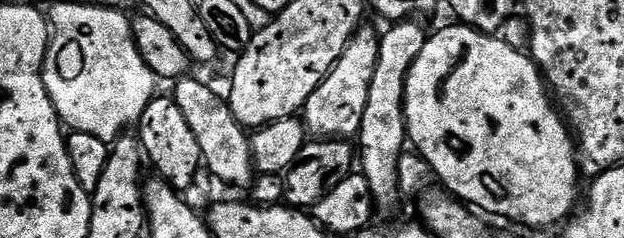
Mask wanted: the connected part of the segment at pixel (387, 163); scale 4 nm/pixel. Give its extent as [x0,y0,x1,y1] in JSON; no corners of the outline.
[357,18,429,213]

